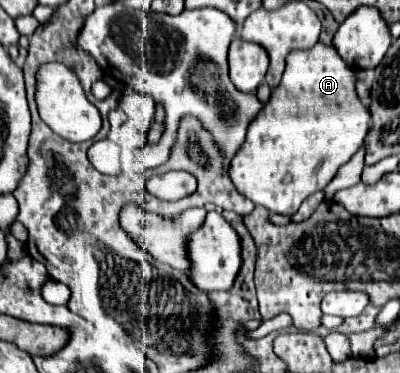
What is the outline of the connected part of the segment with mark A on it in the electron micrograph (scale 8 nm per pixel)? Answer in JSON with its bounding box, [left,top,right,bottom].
[229,42,371,216]

